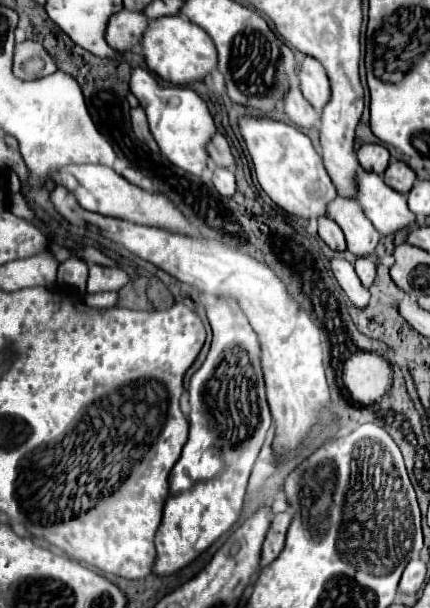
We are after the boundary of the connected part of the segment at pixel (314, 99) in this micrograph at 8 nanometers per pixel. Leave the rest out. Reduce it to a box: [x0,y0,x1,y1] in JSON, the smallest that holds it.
[297,56,329,112]

